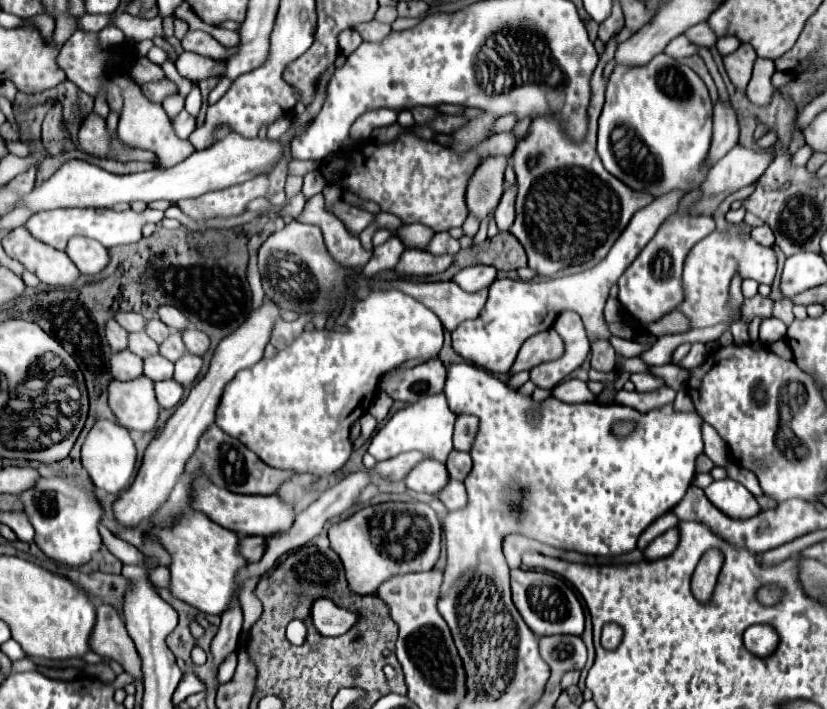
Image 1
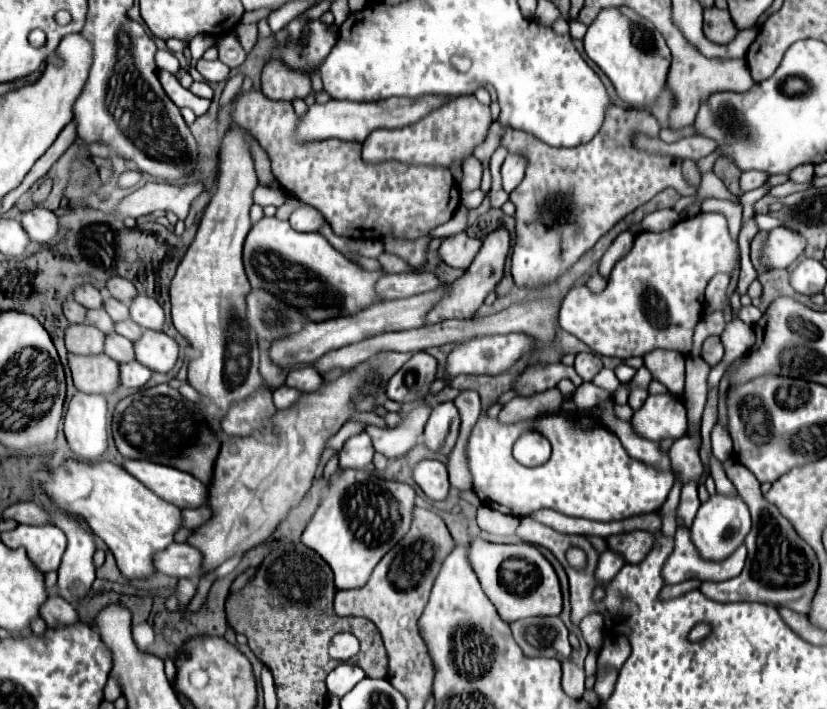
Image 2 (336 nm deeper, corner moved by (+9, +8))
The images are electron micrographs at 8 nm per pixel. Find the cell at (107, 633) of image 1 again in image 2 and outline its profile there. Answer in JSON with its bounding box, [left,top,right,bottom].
[40,594,78,626]

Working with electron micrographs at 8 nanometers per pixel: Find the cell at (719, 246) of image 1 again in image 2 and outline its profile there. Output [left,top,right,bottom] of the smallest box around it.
[762,228,804,270]

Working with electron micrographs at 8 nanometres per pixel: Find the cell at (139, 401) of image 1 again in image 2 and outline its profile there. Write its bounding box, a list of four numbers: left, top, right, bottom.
[68,354,120,394]

